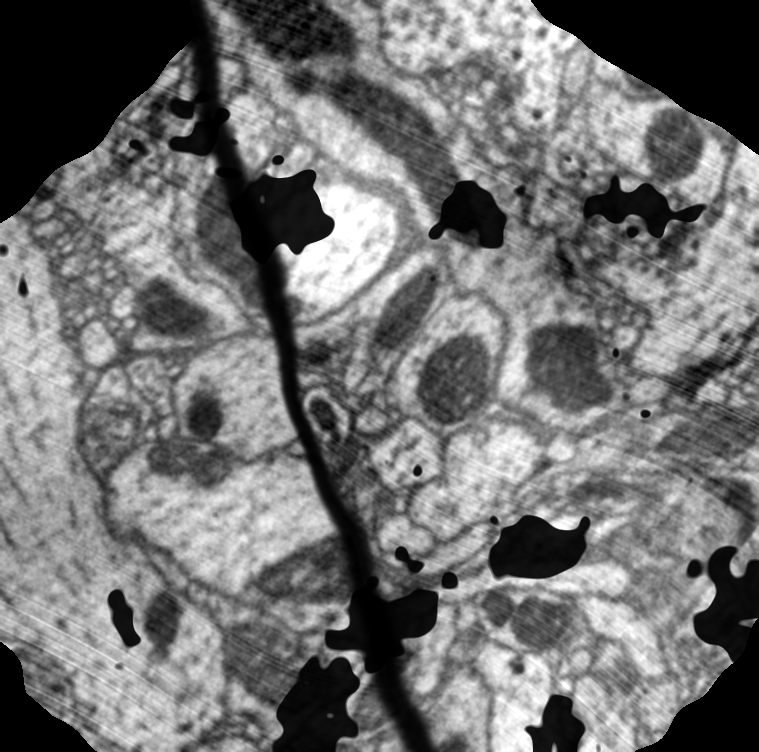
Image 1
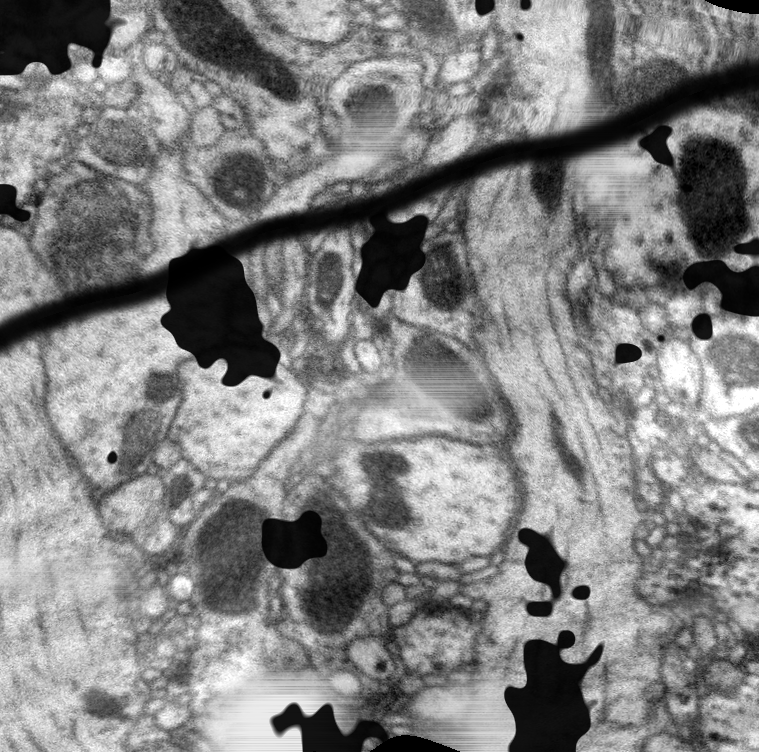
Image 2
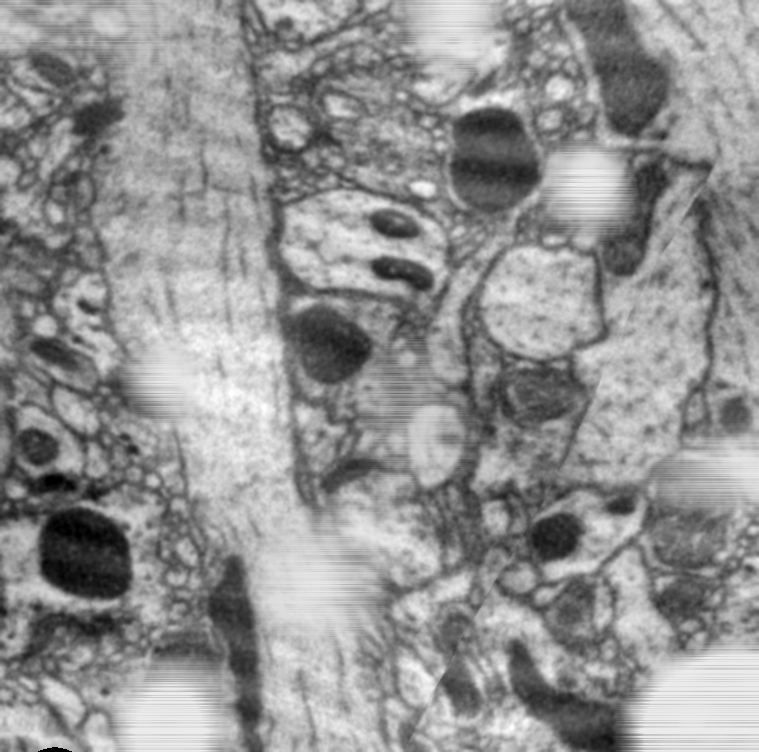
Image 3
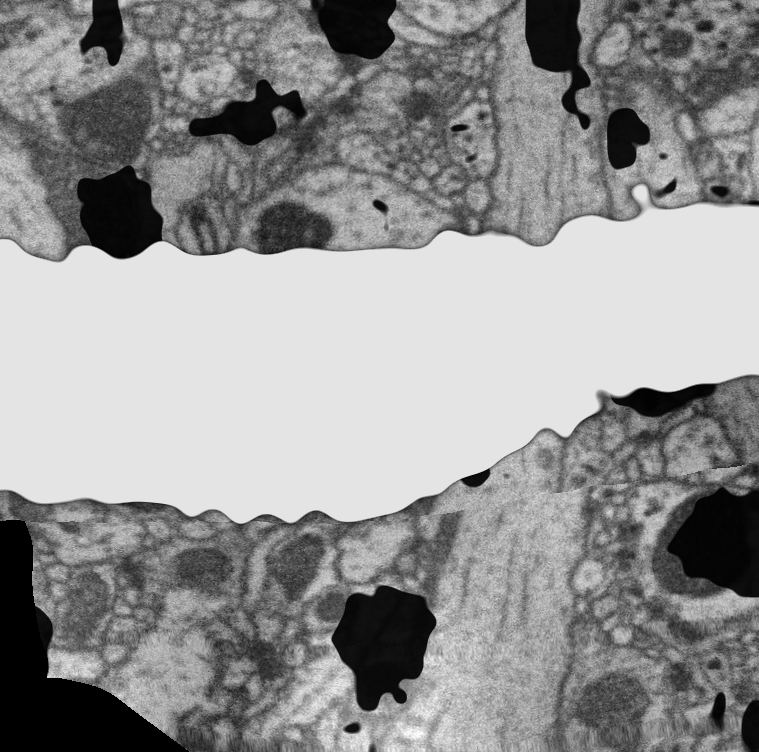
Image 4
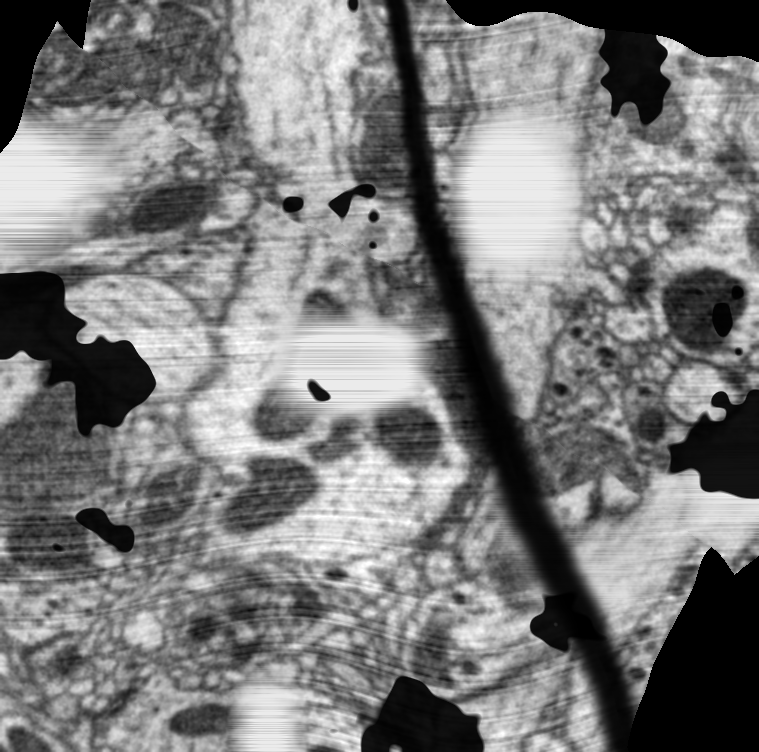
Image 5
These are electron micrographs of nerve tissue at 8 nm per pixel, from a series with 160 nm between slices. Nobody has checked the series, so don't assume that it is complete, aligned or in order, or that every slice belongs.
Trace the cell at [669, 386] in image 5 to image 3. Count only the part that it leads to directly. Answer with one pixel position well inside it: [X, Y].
[48, 452]

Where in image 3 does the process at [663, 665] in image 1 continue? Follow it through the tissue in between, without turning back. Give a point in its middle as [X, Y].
[418, 689]

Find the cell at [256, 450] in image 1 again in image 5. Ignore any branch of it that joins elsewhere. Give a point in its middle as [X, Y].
[136, 331]

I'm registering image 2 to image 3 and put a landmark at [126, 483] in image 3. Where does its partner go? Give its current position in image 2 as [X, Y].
[647, 288]

